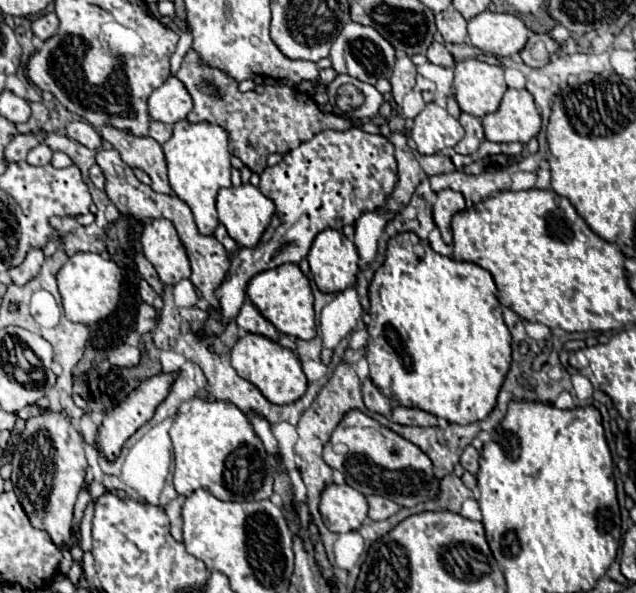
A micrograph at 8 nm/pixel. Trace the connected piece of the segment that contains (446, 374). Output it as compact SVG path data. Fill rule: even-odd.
M404 232L388 242L386 260L374 274L368 296L370 338L366 360L370 362L370 378L376 388L386 398L394 400L394 404L422 408L452 424L482 422L494 410L498 388L502 388L502 380L512 362L512 338L502 318L492 274L478 264L440 256L428 246L428 242L420 240L412 232ZM418 242L424 246L422 258L414 252Z

